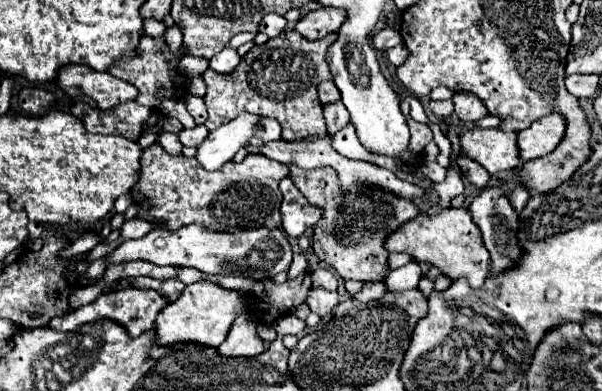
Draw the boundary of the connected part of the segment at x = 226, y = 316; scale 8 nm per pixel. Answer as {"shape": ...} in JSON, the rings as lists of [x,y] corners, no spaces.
{"shape":[[[209,281],[193,283],[183,289],[177,301],[169,303],[155,319],[155,343],[157,345],[175,345],[175,343],[195,343],[203,347],[219,347],[225,341],[233,321],[249,305],[249,297],[239,291],[229,291]]]}

